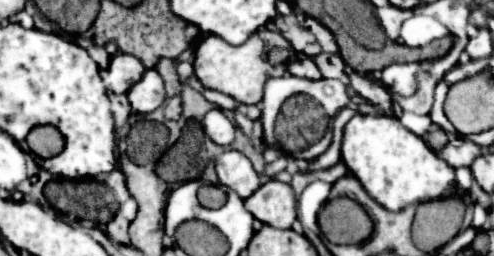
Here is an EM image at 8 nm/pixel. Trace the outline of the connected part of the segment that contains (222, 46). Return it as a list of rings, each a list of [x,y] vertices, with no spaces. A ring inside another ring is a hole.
[[[264,26],[254,32],[244,44],[232,46],[220,36],[208,34],[202,38],[202,42],[196,46],[194,52],[194,74],[202,82],[204,88],[212,88],[218,92],[224,92],[232,96],[240,104],[258,104],[262,100],[262,88],[268,78],[282,76],[286,72],[286,66],[274,66],[268,62],[268,52],[274,48],[288,48],[286,40],[278,32],[270,32]]]

